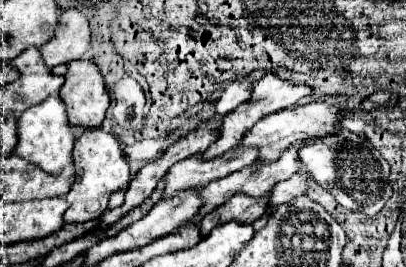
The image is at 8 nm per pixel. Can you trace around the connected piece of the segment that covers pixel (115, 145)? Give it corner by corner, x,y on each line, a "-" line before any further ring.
90,127
82,133
82,137
74,145
74,167
76,167
76,181
66,195
70,209
64,213
66,223
86,223
98,219
100,213
108,207
108,197
120,189
128,189
130,183
130,167
126,155
122,151
120,139
104,131
102,127

